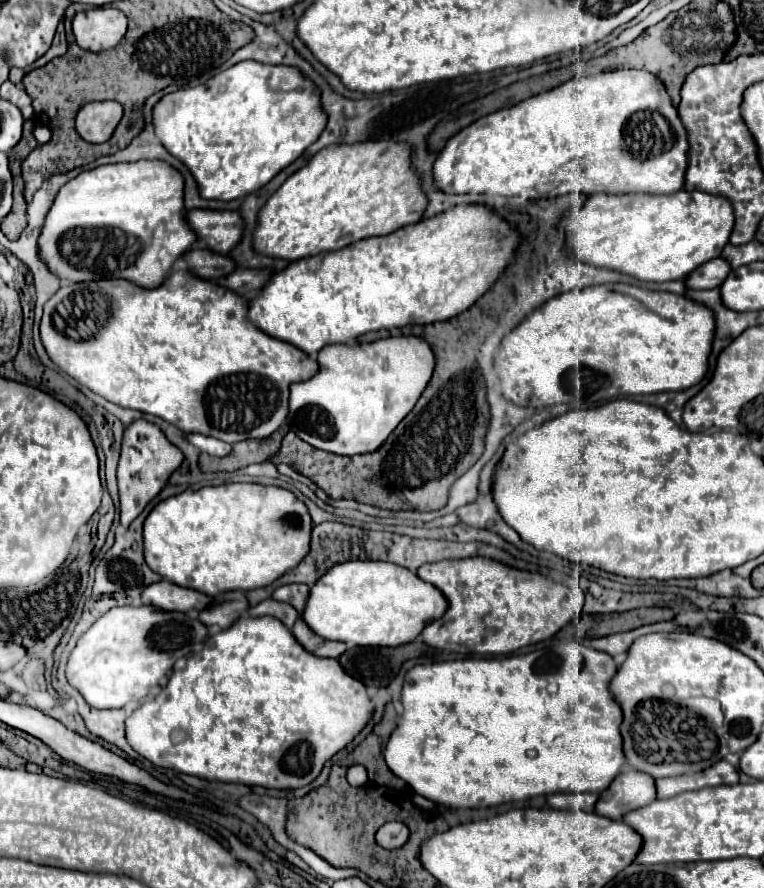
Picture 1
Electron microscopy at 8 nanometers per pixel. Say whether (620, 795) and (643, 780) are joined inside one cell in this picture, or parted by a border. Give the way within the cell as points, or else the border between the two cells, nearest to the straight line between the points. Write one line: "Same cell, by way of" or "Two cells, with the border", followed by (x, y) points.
Same cell, by way of (619, 798)

